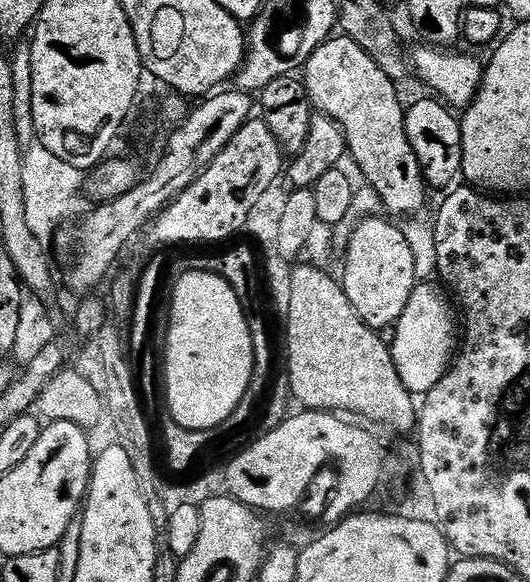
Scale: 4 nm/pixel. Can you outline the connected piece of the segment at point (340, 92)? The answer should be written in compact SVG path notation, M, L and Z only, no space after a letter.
M343 34L333 35L331 40L314 50L314 54L304 63L302 81L312 100L313 109L317 113L324 113L343 129L347 155L356 159L361 174L384 199L385 206L393 212L391 215L412 218L423 213L420 211L428 200L430 189L424 182L424 171L418 162L418 154L414 154L414 146L410 146L410 138L406 138L406 108L403 103L400 105L400 96L396 93L397 81L390 79L382 66L378 66L378 62L374 62L374 58L370 58L370 54L362 50L362 46L358 46L358 42Z

